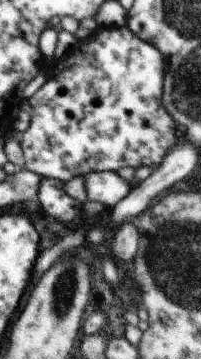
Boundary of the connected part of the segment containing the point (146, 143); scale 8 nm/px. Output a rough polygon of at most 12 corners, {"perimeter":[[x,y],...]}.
{"perimeter":[[128,25],[51,64],[20,134],[66,182],[177,144],[164,57]]}

